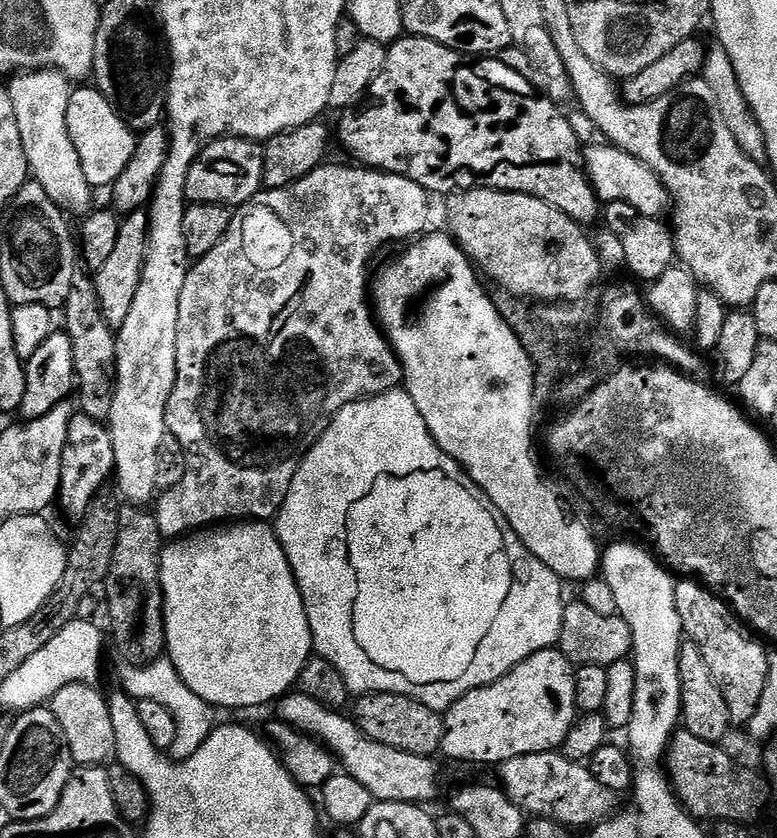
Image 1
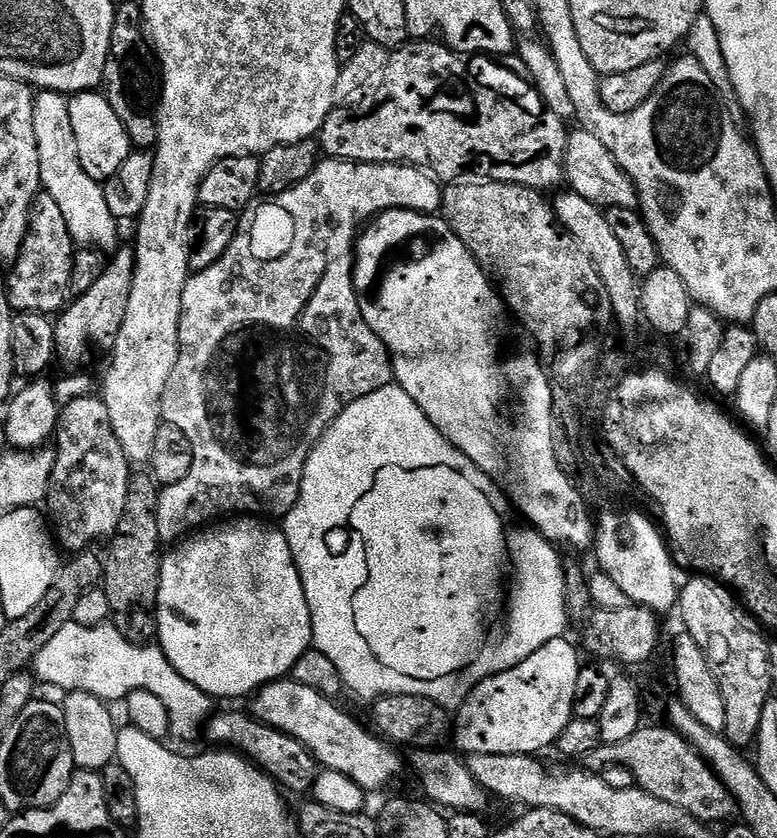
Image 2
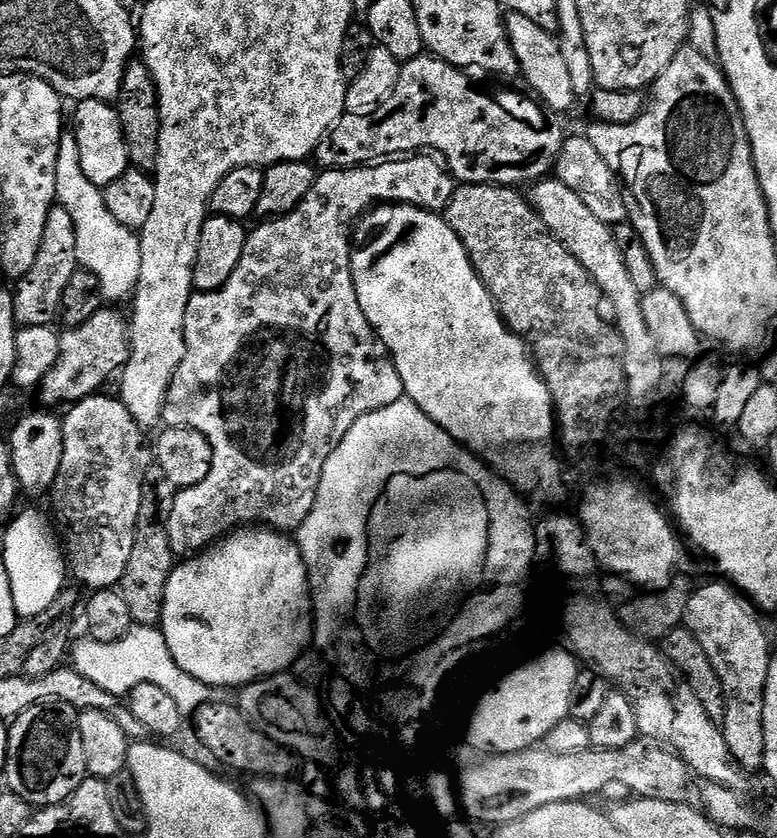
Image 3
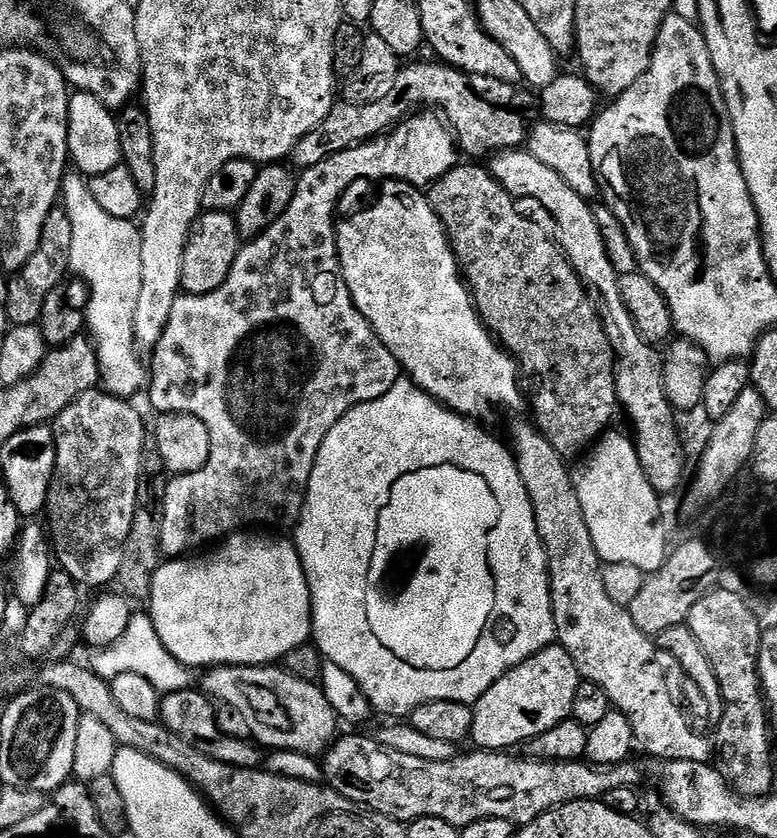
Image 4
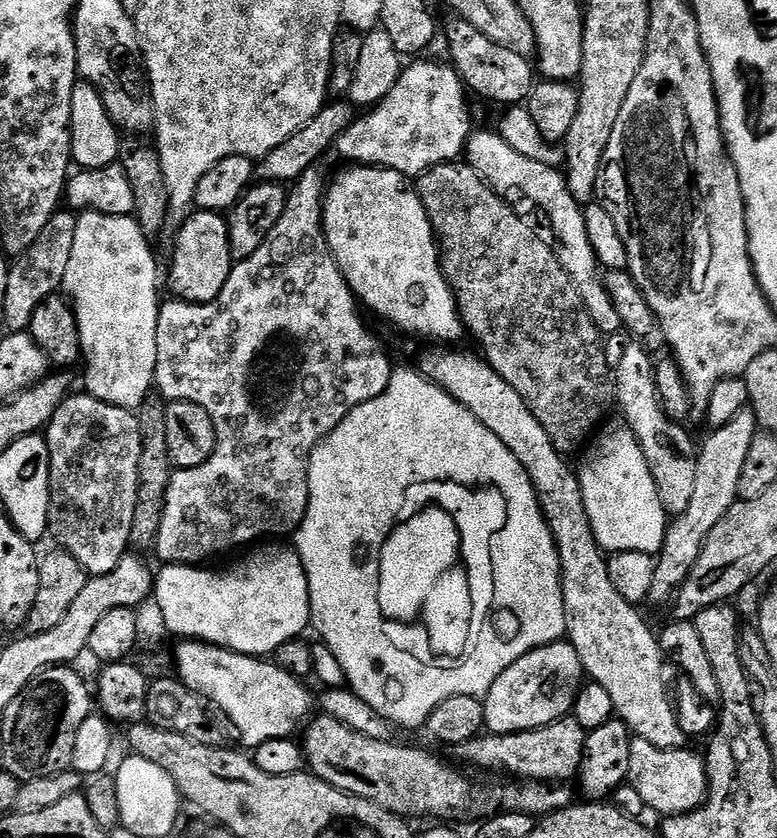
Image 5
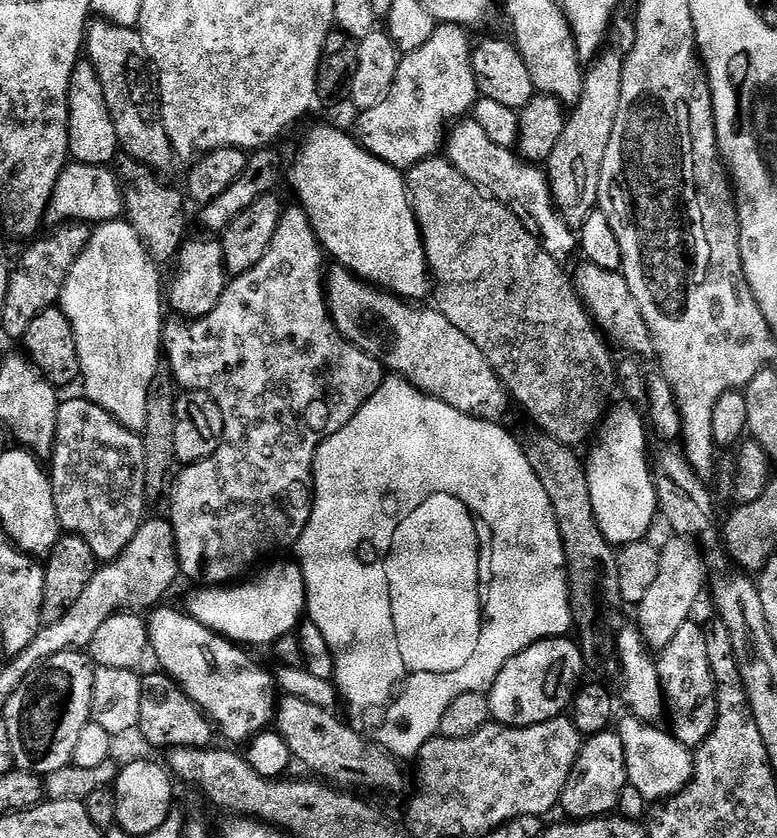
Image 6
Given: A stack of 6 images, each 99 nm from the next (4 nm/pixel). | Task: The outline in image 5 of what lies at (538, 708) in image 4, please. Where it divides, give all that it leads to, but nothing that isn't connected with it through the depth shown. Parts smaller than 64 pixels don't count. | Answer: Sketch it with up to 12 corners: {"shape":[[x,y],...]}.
{"shape":[[567,642],[490,686],[484,727],[529,732],[572,711],[585,679]]}

